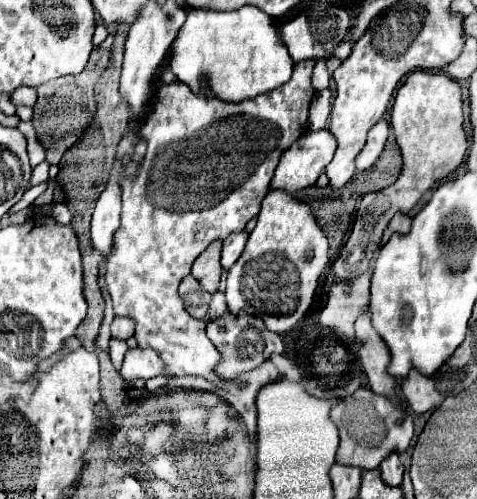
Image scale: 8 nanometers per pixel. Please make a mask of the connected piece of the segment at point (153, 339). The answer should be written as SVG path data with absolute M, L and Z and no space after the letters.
M314 59L294 63L294 73L288 83L240 103L196 95L184 83L162 85L156 93L154 107L140 131L148 143L146 157L138 169L138 177L122 183L122 223L106 255L104 281L112 297L114 315L136 321L134 339L138 347L154 349L170 375L200 375L228 393L240 393L240 389L244 389L244 383L226 381L216 375L214 369L222 359L220 351L206 339L204 321L186 313L178 297L178 283L190 273L194 259L212 241L226 239L232 231L246 227L246 223L258 215L280 155L308 129L308 107L314 97L310 83L314 65Z

